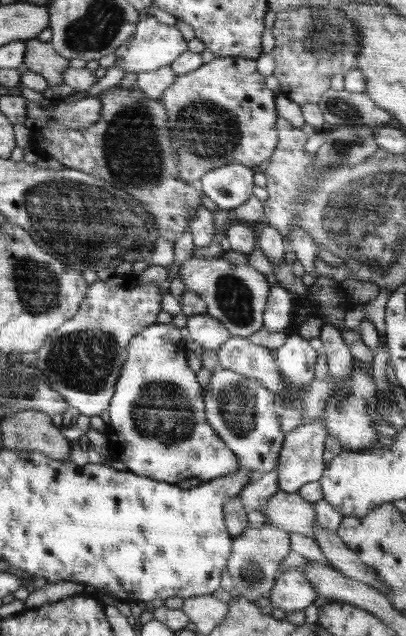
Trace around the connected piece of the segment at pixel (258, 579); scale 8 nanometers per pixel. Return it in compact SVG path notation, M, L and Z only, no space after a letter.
M266 522L262 527L248 527L246 532L238 535L232 549L232 554L227 561L227 569L234 583L234 590L239 596L249 601L268 596L266 582L272 580L272 570L278 570L278 564L288 556L290 552L289 533L276 525Z

